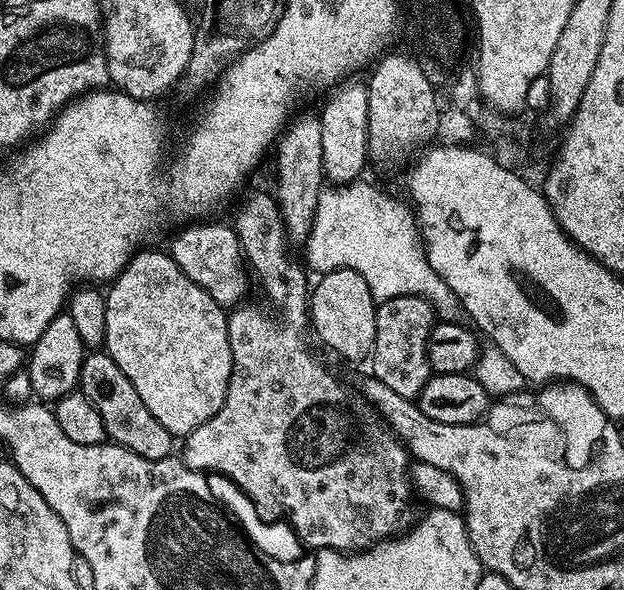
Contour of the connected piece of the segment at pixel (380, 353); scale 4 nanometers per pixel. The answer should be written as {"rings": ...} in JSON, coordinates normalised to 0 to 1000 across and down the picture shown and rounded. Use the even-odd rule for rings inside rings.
{"rings":[[[639,502],[607,510],[603,519],[599,586],[593,605],[595,636],[599,642],[614,647],[617,654],[625,654],[631,668],[644,668],[644,675],[652,678],[667,678],[673,663],[683,654],[688,637],[694,636],[692,622],[686,617],[686,575],[699,547],[702,547],[699,524],[678,502]]]}

